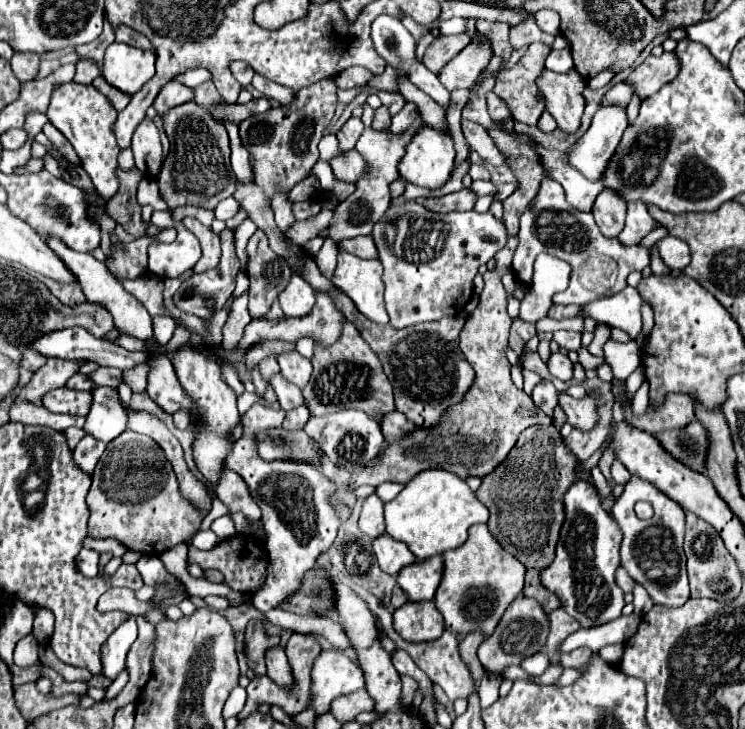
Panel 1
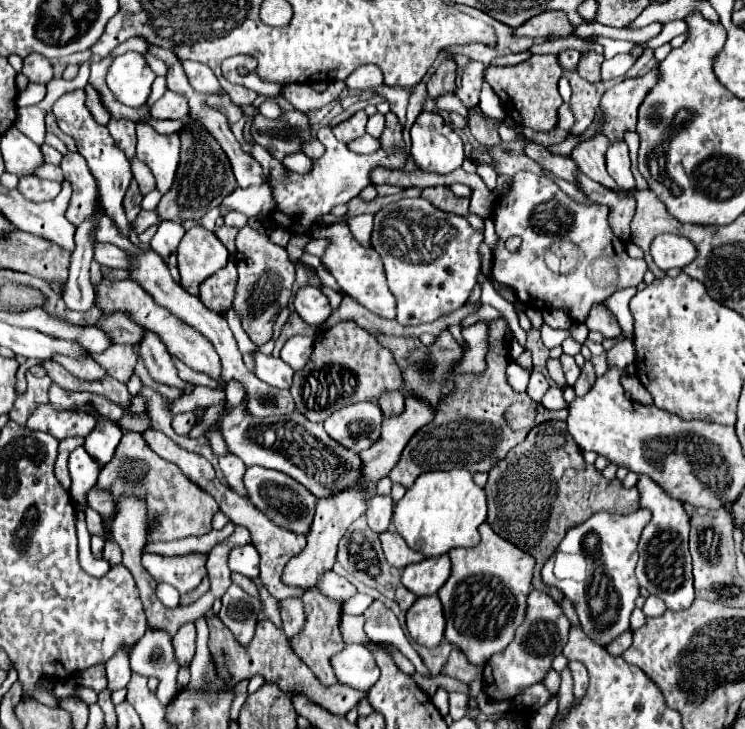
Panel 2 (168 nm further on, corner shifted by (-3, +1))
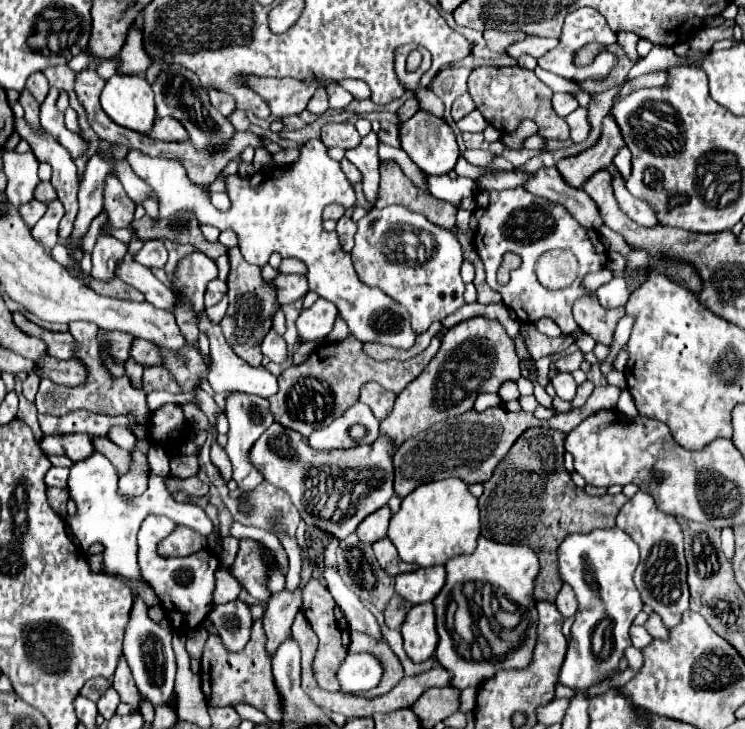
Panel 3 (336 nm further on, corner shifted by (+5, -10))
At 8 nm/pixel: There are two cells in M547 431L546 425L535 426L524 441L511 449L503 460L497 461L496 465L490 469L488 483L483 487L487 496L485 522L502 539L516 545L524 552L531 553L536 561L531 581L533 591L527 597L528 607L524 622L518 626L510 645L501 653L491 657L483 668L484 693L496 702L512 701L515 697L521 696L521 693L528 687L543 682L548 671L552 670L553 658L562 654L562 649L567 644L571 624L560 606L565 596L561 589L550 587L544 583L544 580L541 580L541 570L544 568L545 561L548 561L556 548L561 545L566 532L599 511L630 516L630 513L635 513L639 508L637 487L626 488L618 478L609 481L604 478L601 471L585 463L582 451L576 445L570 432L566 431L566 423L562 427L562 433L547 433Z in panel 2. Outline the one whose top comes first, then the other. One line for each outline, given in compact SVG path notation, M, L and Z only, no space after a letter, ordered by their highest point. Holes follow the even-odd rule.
M566 423L562 427L562 433L547 433L547 431L546 425L535 426L524 441L511 449L503 460L497 461L496 465L490 469L488 483L483 487L487 496L485 522L502 539L533 555L536 561L531 581L533 589L546 593L552 597L552 600L561 603L562 598L565 597L561 589L550 587L544 583L544 580L541 580L541 570L544 568L545 561L548 561L556 548L561 545L566 532L571 527L588 520L593 513L605 511L630 516L630 513L638 511L639 492L637 487L626 488L618 478L609 481L604 478L601 471L585 463L582 451L576 445L570 432L566 431Z
M533 589L528 594L527 604L524 622L518 626L513 641L504 651L491 657L483 668L483 690L492 701L512 701L528 687L543 682L548 671L552 670L553 658L562 654L567 644L571 624L560 603Z

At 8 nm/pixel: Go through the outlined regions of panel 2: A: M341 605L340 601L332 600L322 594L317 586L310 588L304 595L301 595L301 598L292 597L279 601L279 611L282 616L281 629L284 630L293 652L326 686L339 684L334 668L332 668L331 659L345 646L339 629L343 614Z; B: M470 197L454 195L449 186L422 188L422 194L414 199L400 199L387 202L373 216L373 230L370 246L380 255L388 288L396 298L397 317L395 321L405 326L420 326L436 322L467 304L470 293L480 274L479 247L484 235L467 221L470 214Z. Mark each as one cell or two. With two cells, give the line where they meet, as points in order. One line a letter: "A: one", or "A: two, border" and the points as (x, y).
A: two, border (301, 598), (304, 609), (304, 624), (303, 628), (290, 643)
B: two, border (420, 196), (446, 212), (462, 214), (466, 217)

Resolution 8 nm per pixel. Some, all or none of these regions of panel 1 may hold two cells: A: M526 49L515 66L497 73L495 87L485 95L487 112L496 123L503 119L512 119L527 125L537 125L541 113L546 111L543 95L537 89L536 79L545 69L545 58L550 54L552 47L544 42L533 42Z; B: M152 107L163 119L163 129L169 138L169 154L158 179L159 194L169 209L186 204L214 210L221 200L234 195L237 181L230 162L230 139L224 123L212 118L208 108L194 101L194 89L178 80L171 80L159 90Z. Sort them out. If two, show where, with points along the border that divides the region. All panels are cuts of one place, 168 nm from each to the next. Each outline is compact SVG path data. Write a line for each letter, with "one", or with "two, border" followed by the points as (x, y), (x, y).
A: two, border (493, 90), (507, 106), (511, 118)
B: two, border (193, 100), (189, 99), (160, 115)

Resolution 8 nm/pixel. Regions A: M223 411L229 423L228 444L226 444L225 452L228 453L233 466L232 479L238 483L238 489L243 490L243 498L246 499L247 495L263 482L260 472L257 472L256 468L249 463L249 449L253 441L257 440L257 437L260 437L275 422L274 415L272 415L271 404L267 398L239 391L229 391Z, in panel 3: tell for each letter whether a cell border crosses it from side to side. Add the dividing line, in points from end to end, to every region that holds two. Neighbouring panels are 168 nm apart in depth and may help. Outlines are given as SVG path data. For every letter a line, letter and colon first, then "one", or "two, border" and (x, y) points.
A: one

